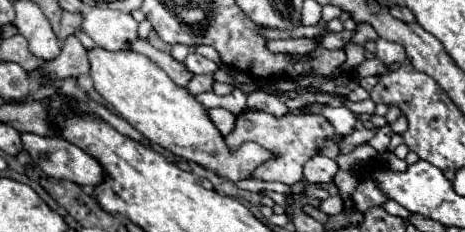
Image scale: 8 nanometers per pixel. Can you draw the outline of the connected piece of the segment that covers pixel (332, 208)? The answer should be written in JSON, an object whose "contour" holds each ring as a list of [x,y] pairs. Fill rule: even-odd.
{"contour":[[[333,195],[333,197],[325,199],[325,201],[319,205],[319,209],[321,209],[323,213],[327,213],[327,215],[337,215],[337,213],[341,213],[343,209],[341,209],[341,199],[339,199],[339,195]]]}

